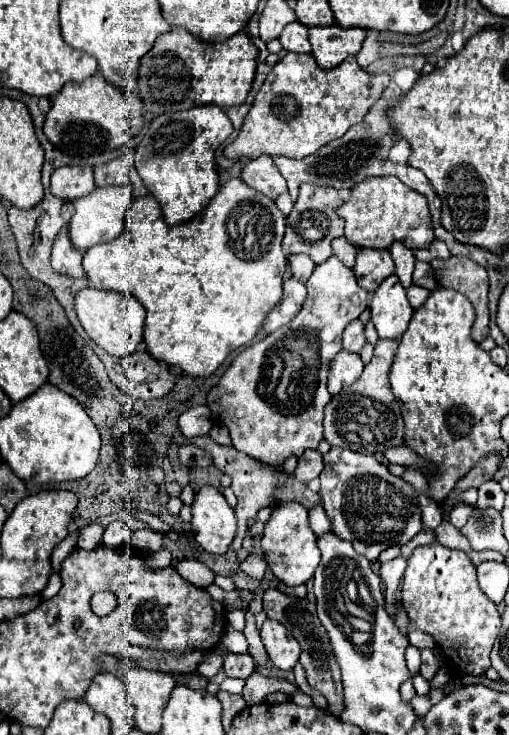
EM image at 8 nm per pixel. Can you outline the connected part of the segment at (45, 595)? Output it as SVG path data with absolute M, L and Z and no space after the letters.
M52 570L50 580L48 580L48 586L46 586L46 588L44 588L44 592L42 592L42 600L52 598L58 590L60 590L60 584L58 584L58 572L54 572L54 570Z

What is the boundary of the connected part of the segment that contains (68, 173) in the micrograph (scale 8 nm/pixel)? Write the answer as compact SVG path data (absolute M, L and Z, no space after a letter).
M62 166L52 174L50 182L50 192L64 202L88 196L94 188L94 174L90 166Z

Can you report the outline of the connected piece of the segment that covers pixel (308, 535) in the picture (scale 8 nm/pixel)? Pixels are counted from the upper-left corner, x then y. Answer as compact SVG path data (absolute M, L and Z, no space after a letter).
M278 502L278 506L272 508L272 516L264 524L260 546L274 576L288 586L306 584L314 576L314 570L320 562L316 536L308 524L308 510L300 502Z

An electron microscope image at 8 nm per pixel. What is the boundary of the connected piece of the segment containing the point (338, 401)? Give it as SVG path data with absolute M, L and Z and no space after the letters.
M378 340L374 346L374 358L370 364L366 364L360 380L352 384L352 388L344 388L340 396L332 396L326 416L324 416L324 438L336 446L336 448L352 448L354 452L362 454L376 454L384 452L388 448L400 448L404 446L404 416L402 408L396 402L388 372L394 362L394 354L398 350L396 340Z

